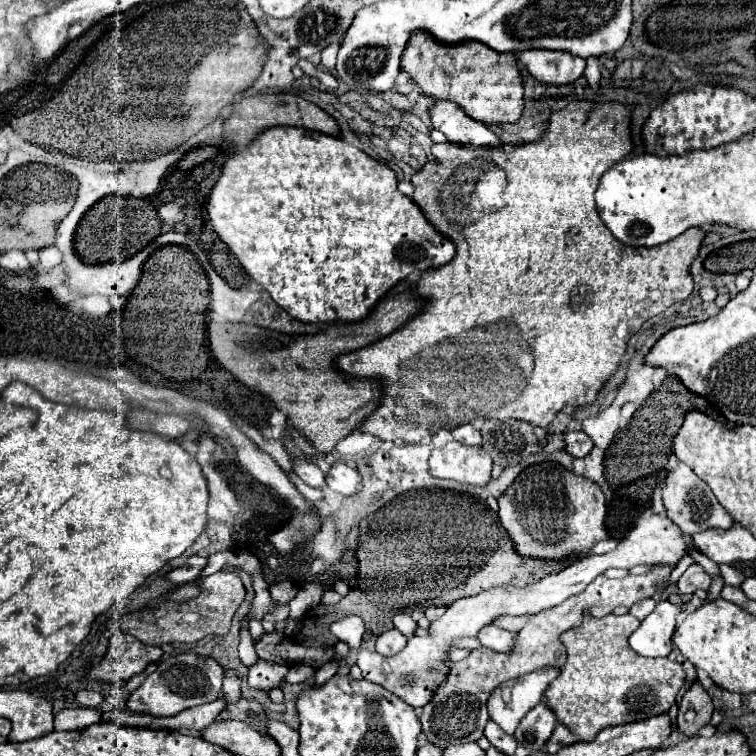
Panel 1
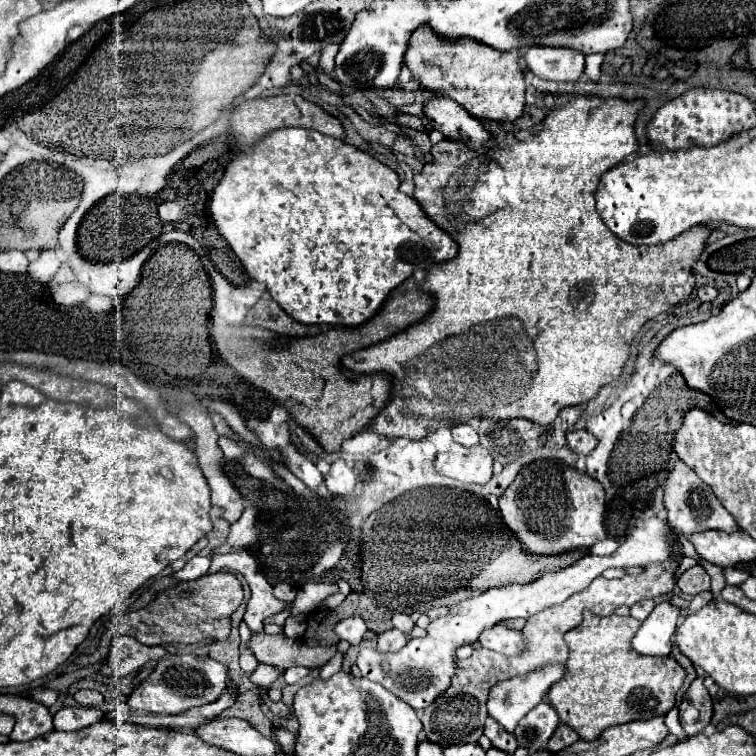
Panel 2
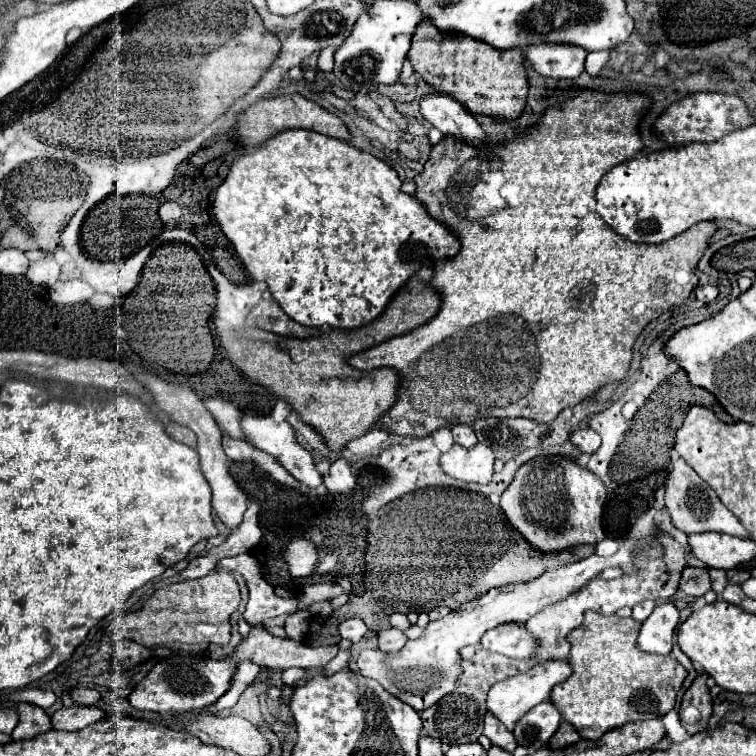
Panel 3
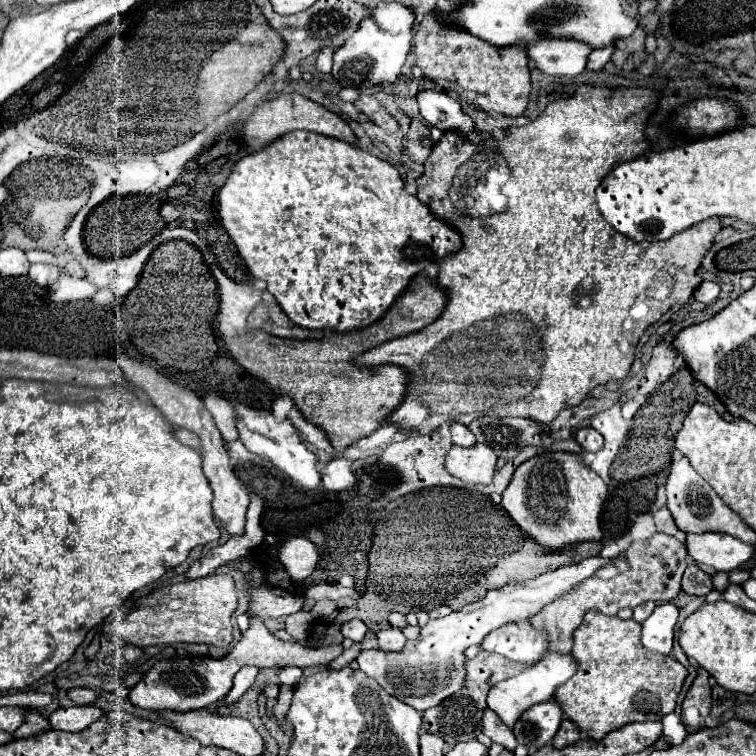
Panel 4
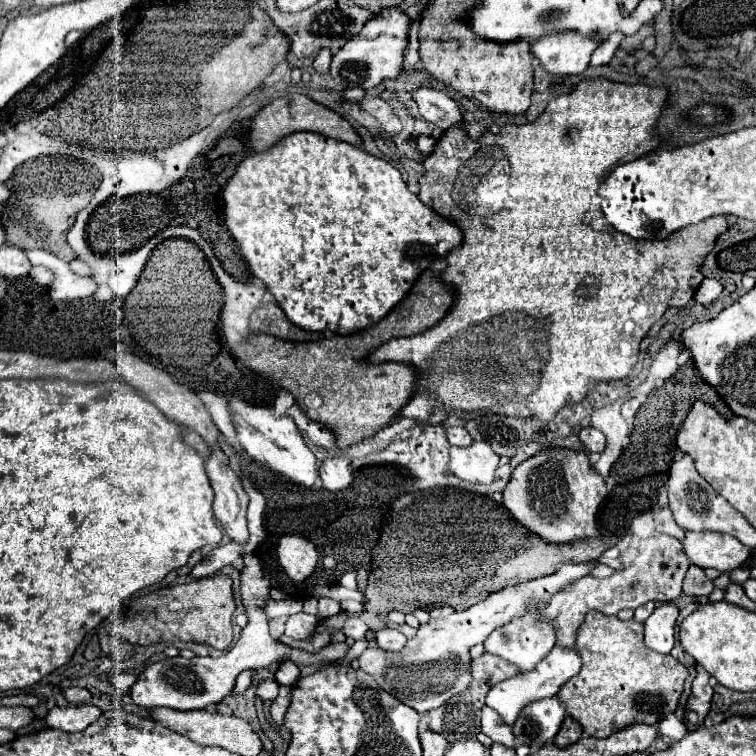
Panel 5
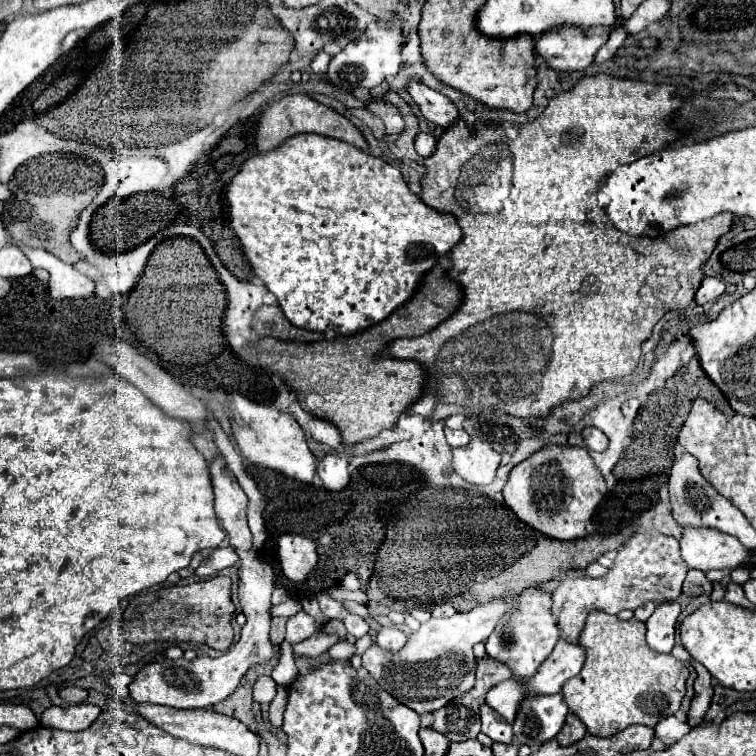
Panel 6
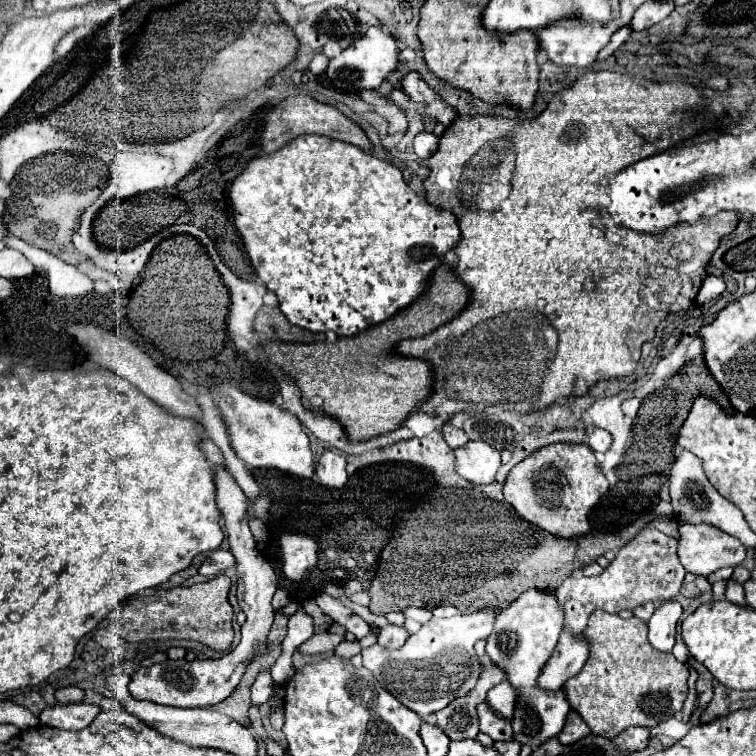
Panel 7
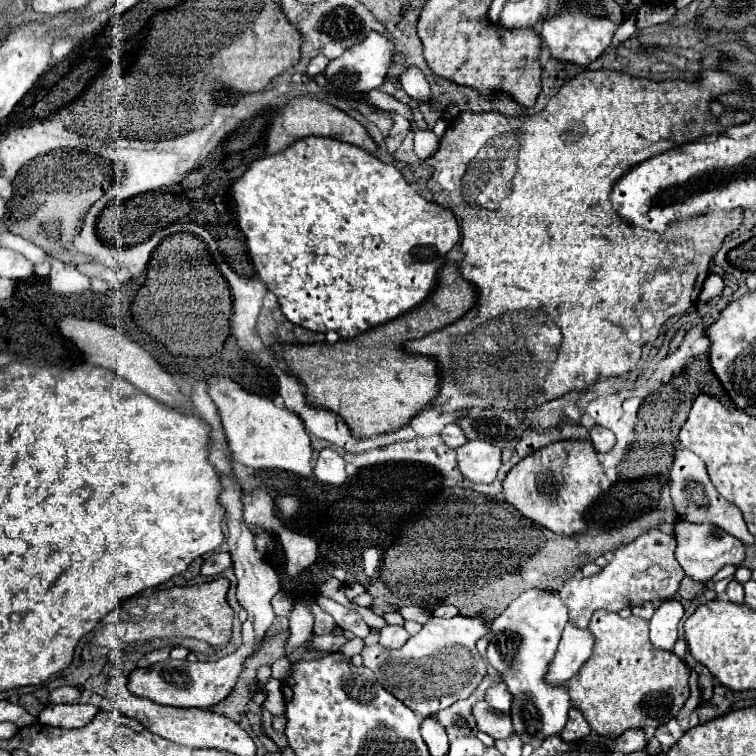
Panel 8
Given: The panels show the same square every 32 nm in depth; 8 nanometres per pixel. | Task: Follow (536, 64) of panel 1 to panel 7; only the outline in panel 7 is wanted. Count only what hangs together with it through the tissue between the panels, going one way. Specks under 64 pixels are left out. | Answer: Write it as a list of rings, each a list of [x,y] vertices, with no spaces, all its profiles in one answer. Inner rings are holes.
[[[560,20],[558,24],[550,24],[544,30],[536,34],[538,48],[548,54],[548,60],[556,66],[574,66],[574,68],[586,68],[590,66],[598,52],[608,44],[610,36],[618,30],[618,22],[608,24],[586,24],[580,20]]]

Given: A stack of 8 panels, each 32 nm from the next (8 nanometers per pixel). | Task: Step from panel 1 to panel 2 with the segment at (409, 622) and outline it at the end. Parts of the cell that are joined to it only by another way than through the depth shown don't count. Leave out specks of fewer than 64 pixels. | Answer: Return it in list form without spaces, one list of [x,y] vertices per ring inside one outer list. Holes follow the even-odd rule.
[[[397,613],[392,617],[392,625],[398,630],[402,630],[404,634],[408,634],[412,628],[414,628],[414,622],[410,620],[409,614]]]

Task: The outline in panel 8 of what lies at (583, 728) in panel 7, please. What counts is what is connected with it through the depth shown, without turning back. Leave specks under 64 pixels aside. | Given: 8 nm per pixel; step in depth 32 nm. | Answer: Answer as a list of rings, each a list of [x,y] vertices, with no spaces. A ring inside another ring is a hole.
[[[572,708],[570,716],[568,716],[568,724],[564,726],[564,732],[560,732],[560,738],[564,742],[572,742],[572,740],[580,740],[584,736],[588,736],[592,730],[588,726],[588,722],[584,720],[584,716],[578,712],[578,708]]]

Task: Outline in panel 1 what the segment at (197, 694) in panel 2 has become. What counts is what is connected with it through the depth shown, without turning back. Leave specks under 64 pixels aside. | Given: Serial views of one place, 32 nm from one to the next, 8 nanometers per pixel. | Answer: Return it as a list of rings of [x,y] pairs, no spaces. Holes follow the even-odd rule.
[[[192,652],[180,656],[164,656],[158,668],[146,676],[146,680],[128,698],[128,708],[132,712],[150,716],[176,716],[178,712],[214,702],[220,696],[224,680],[224,668],[212,656],[198,656]]]

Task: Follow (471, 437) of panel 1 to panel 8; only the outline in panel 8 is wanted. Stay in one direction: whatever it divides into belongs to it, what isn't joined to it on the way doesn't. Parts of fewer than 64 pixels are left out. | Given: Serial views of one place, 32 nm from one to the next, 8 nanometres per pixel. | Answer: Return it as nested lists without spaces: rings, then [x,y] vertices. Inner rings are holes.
[[[446,424],[444,430],[442,430],[442,438],[444,438],[444,442],[446,442],[450,448],[458,448],[458,446],[462,446],[462,444],[466,442],[464,432],[462,432],[456,424]]]

